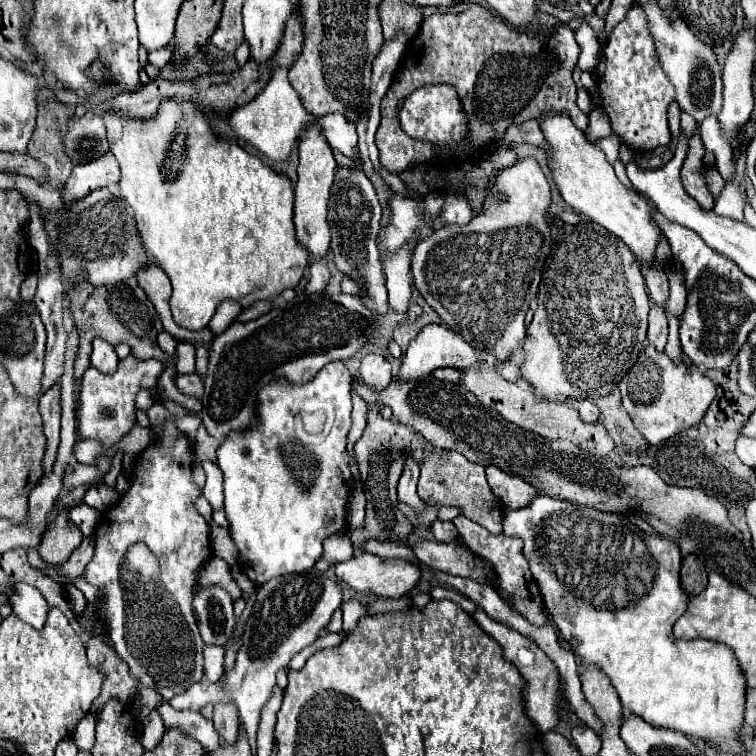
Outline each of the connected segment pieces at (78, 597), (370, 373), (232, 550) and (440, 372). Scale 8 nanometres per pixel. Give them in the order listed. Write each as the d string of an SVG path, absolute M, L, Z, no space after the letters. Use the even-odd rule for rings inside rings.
M73 584L65 586L65 592L70 597L70 604L75 614L80 615L86 608L88 602L83 593Z
M367 354L359 368L359 380L375 390L383 390L393 380L391 364L381 354Z
M211 526L211 546L213 554L221 556L229 566L237 564L237 546L229 534L229 528Z
M437 368L431 372L433 376L437 376L439 380L445 380L445 382L459 382L459 370L457 368Z

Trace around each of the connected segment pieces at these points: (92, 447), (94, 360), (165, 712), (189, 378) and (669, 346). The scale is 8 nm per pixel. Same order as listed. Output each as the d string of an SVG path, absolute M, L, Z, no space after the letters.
M81 440L81 442L77 442L73 456L81 464L93 464L93 462L97 462L97 458L101 458L101 446L97 446L97 442Z
M101 338L93 340L93 354L91 354L91 366L97 368L103 374L111 374L117 370L119 358L113 350L113 346Z
M161 702L159 714L163 716L167 728L183 728L187 734L199 740L207 752L213 752L219 746L219 734L217 730L213 730L213 722L207 720L201 712L195 710L177 712L167 702Z
M191 372L191 374L179 374L177 380L175 380L177 388L187 394L187 396L195 396L195 398L201 398L203 396L203 380L199 378L197 372Z
M665 312L665 314L669 318L668 340L665 346L665 352L673 362L678 364L683 362L681 356L682 349L679 341L679 318L671 316L669 312Z

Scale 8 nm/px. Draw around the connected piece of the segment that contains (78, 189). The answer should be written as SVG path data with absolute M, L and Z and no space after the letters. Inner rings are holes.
M105 154L93 162L79 164L71 170L71 176L61 186L61 200L71 206L89 192L119 182L119 164L111 154Z

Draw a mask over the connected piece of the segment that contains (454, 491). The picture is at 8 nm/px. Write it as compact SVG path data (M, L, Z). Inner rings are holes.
M429 446L424 454L417 494L431 506L457 506L461 508L461 514L479 522L489 532L501 534L501 510L503 508L487 484L485 468L477 466L475 462L469 462L465 456L457 454L457 450L435 450Z

